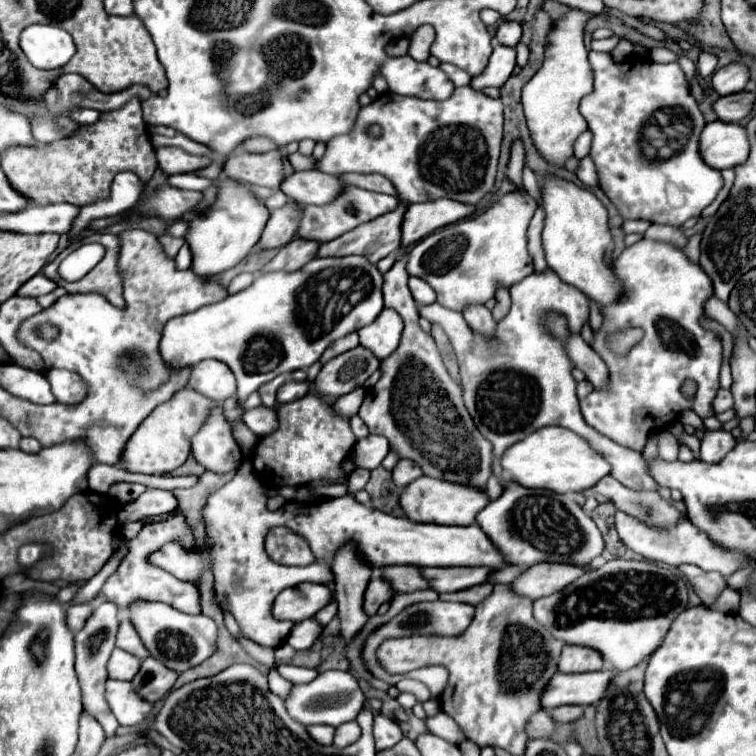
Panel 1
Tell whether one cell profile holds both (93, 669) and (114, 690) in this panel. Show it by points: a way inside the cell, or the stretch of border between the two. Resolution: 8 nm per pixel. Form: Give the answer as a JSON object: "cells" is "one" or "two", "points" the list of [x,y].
{"cells":"two","points":[[108,679],[105,683],[104,698],[111,711],[115,714],[121,728]]}

